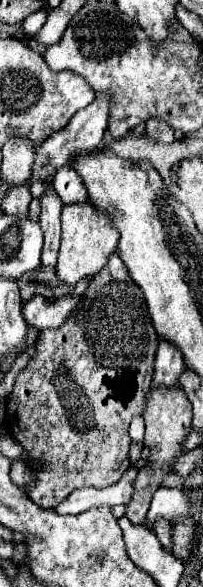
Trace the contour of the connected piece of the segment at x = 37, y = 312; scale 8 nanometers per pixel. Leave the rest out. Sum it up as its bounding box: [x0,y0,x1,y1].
[22,295,78,331]

